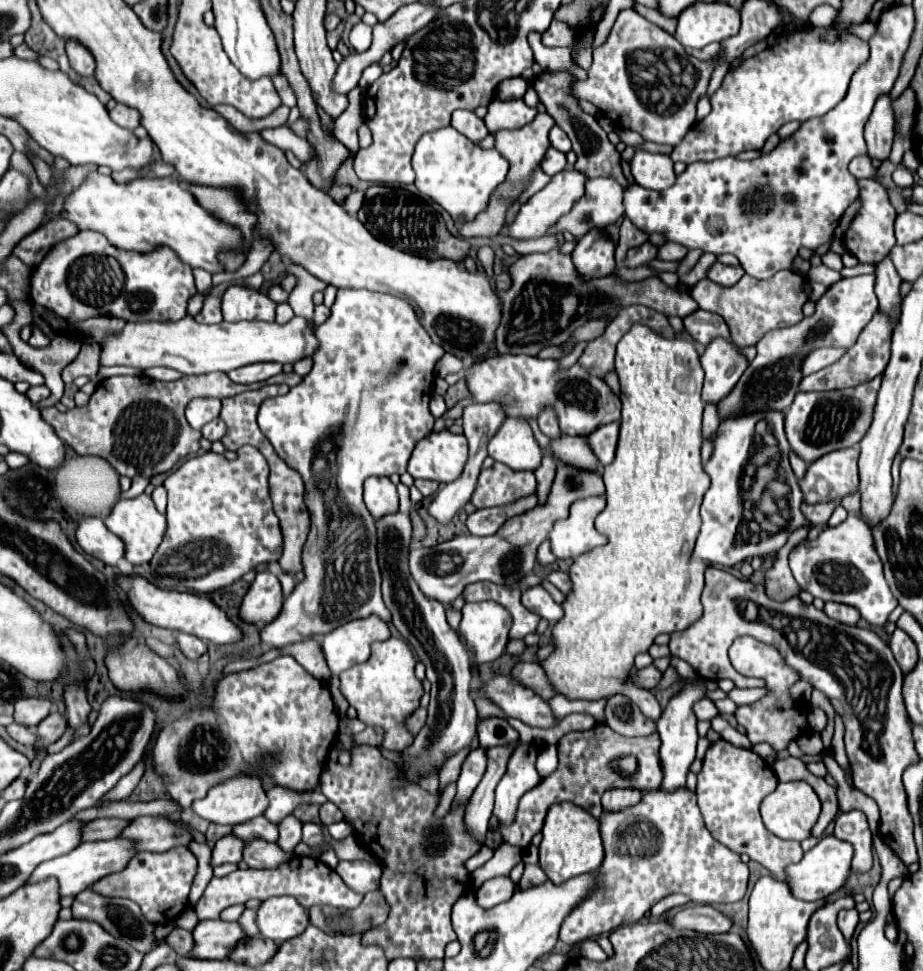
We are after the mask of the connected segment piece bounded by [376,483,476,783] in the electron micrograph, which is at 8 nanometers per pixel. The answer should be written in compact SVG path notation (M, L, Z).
M398 485L400 507L392 515L376 521L378 537L378 563L382 571L382 595L392 613L392 625L412 645L418 659L426 665L426 677L432 683L426 725L414 737L414 743L400 753L398 771L410 783L420 783L422 777L438 775L444 763L458 751L472 745L476 737L476 705L470 699L470 661L456 631L446 621L446 609L436 599L426 597L414 581L408 557L412 549L412 523L410 523L410 495L406 485Z

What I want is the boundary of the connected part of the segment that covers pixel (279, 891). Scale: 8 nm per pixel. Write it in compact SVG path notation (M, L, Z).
M294 855L290 861L284 861L276 869L244 869L244 871L238 869L238 871L226 875L226 877L212 877L212 881L208 883L202 899L196 903L194 911L196 911L200 921L202 919L218 919L220 911L230 907L230 905L246 903L248 899L264 901L264 899L284 895L295 897L305 909L309 909L314 905L332 905L335 907L341 906L345 909L354 909L364 899L364 895L352 891L340 879L340 875L334 869L330 869L328 865L324 865L320 859Z

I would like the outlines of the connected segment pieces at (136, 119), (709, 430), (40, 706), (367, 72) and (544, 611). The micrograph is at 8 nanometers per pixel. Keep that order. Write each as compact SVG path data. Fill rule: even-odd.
M116 103L116 107L110 109L110 119L126 129L136 129L140 125L140 115L122 103Z
M706 405L704 407L704 423L702 423L702 431L704 431L704 439L708 439L720 425L718 413L716 413L716 405Z
M26 697L14 703L14 721L26 727L36 727L44 717L48 717L52 703L48 699L34 699Z
M370 65L370 67L366 67L366 69L364 69L364 73L362 73L362 79L360 79L358 87L360 87L360 89L370 87L370 85L380 77L380 75L382 75L382 69L380 69L378 65Z
M528 587L522 593L524 607L530 609L532 613L538 613L542 619L550 621L552 625L558 623L564 617L564 609L552 599L552 595L544 587Z

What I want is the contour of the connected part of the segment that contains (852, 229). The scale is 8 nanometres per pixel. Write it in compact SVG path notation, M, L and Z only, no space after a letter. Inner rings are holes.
M860 181L860 199L862 199L862 209L850 223L842 241L844 241L846 249L858 257L860 263L878 265L890 253L890 249L896 245L896 239L894 239L896 211L888 199L886 189L878 181Z

